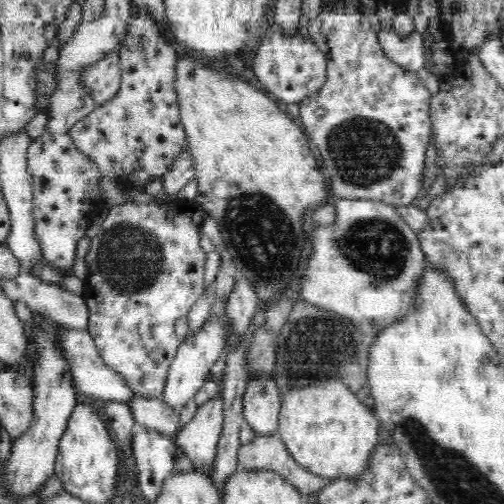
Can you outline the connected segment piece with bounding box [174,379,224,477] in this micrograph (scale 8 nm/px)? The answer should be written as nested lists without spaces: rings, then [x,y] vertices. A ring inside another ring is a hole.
[[[223,379],[218,383],[221,396],[198,407],[192,419],[174,437],[181,453],[188,456],[195,470],[198,469],[196,472],[206,477],[213,472],[224,422]]]

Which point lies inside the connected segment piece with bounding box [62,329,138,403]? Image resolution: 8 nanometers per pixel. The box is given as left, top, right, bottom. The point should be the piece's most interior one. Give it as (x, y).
(94, 379)

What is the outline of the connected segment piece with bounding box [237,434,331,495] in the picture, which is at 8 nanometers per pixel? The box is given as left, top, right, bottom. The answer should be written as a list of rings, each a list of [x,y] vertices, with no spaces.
[[[278,434],[256,436],[248,444],[243,444],[240,450],[238,450],[237,467],[238,469],[246,470],[275,470],[279,476],[286,478],[305,495],[308,495],[310,492],[316,492],[331,483],[326,477],[309,472],[302,465],[299,465]]]

